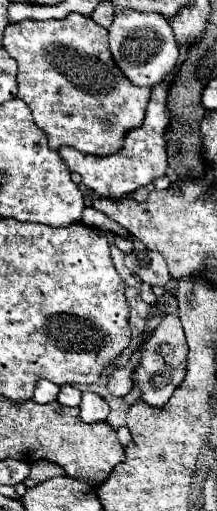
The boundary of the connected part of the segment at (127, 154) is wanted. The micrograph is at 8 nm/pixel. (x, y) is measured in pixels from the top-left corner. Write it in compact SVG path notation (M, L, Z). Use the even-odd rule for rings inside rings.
M158 84L152 88L152 96L148 102L146 118L140 128L134 128L124 142L124 148L114 154L114 156L88 156L82 154L74 148L60 148L60 156L66 162L70 172L76 172L82 176L82 184L86 184L90 190L98 192L100 196L106 198L118 198L124 194L134 192L140 186L150 184L154 178L164 176L168 168L168 158L166 158L166 140L164 140L164 130L168 126L168 112L166 112L166 96L168 96L168 86Z

